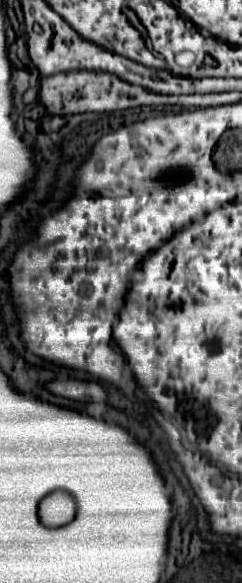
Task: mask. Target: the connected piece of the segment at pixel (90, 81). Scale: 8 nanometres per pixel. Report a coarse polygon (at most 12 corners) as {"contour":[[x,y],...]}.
{"contour":[[73,70],[45,76],[51,114],[135,106],[221,106],[221,94],[155,94],[115,74]]}

